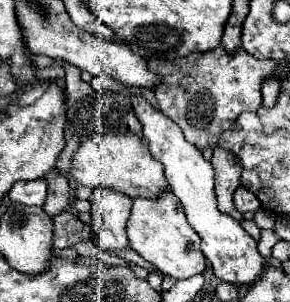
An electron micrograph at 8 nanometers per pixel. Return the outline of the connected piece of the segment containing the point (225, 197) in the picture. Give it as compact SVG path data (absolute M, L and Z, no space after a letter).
M215 149L211 155L211 163L215 169L215 195L219 201L219 209L229 213L238 222L243 221L243 215L233 207L233 193L241 185L241 163L235 155L223 149Z

